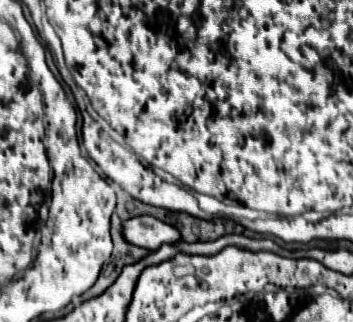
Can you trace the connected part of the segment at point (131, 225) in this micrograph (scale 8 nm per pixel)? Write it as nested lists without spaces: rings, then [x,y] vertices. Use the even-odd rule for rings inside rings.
[[[136,216],[124,222],[124,238],[140,248],[158,250],[162,244],[180,242],[180,230],[154,216]]]

